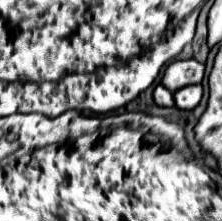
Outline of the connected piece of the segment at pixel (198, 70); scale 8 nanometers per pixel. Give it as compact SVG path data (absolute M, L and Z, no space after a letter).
M193 58L191 60L175 60L167 66L167 70L161 78L161 84L169 92L177 92L179 88L189 86L189 84L201 84L203 72L205 72L205 66Z

